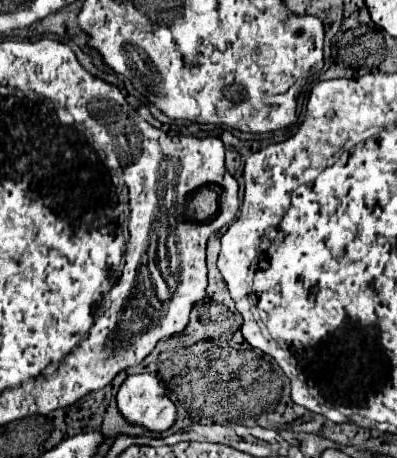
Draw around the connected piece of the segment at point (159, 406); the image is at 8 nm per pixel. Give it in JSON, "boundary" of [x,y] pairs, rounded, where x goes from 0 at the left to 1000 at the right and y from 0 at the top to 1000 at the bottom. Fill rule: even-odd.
{"boundary":[[[383,817],[322,821],[297,852],[297,895],[307,908],[383,943],[413,943],[438,926],[443,891]]]}

